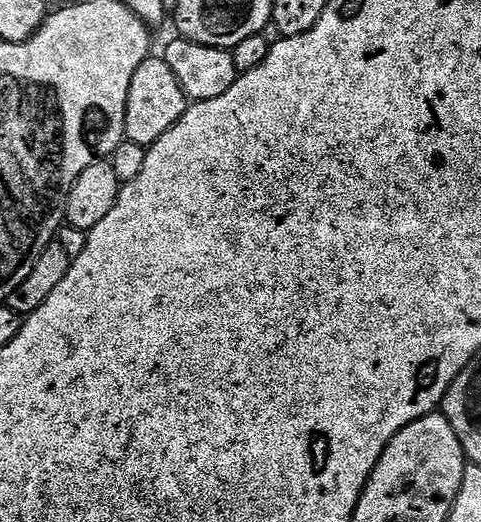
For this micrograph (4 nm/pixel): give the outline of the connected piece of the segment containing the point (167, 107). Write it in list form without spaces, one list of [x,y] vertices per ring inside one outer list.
[[[148,55],[141,67],[133,71],[133,83],[129,83],[129,95],[125,107],[125,137],[126,140],[149,147],[165,131],[169,131],[185,115],[188,107],[185,91],[181,91],[181,83],[177,83],[177,75],[165,63],[162,56]]]

